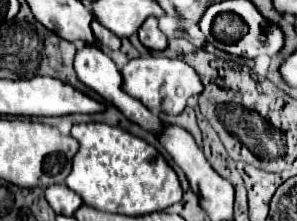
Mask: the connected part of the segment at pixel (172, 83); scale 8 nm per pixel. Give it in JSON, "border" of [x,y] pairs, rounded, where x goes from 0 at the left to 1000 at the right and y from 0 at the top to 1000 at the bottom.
{"border":[[[505,253],[505,262],[451,262],[411,308],[411,398],[438,434],[451,434],[478,471],[492,471],[492,489],[505,489],[505,498],[519,498],[519,507],[545,498],[552,516],[599,525],[626,489],[633,443],[680,425],[687,380],[680,380],[673,344],[660,335],[660,317],[646,299],[633,299],[626,281]]]}

